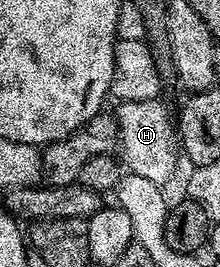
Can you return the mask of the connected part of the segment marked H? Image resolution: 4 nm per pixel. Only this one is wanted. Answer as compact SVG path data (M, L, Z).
M156 98L121 103L118 106L119 109L116 108L115 114L117 117L119 159L127 168L128 174L147 177L147 181L155 181L159 185L165 185L165 182L177 171L179 139L175 134L174 120L171 115L169 119L169 111L161 102L160 98Z

